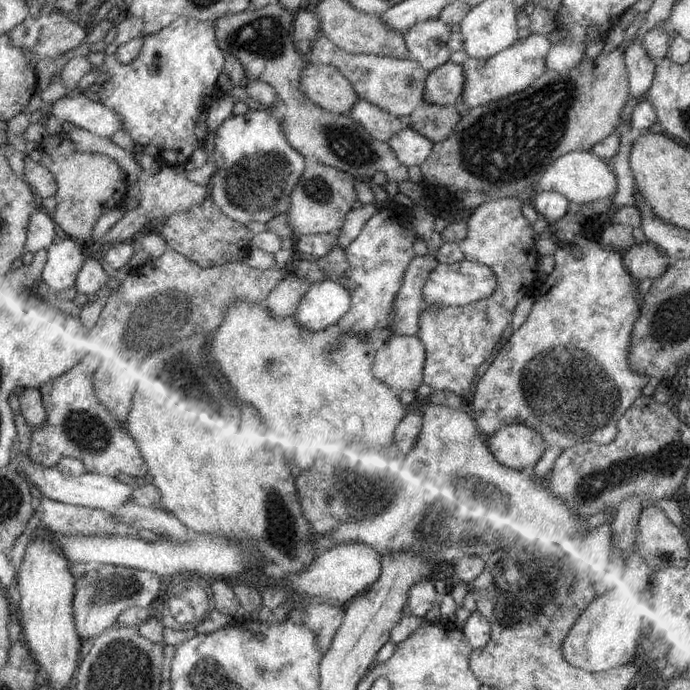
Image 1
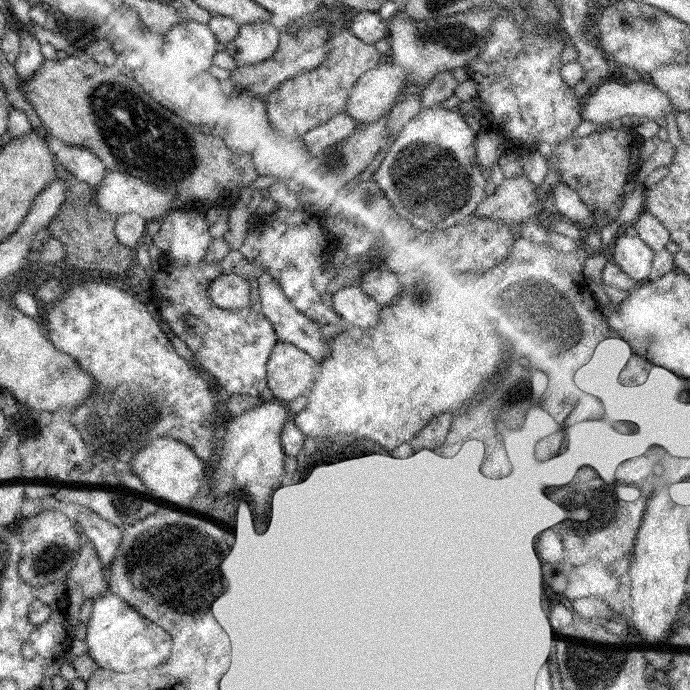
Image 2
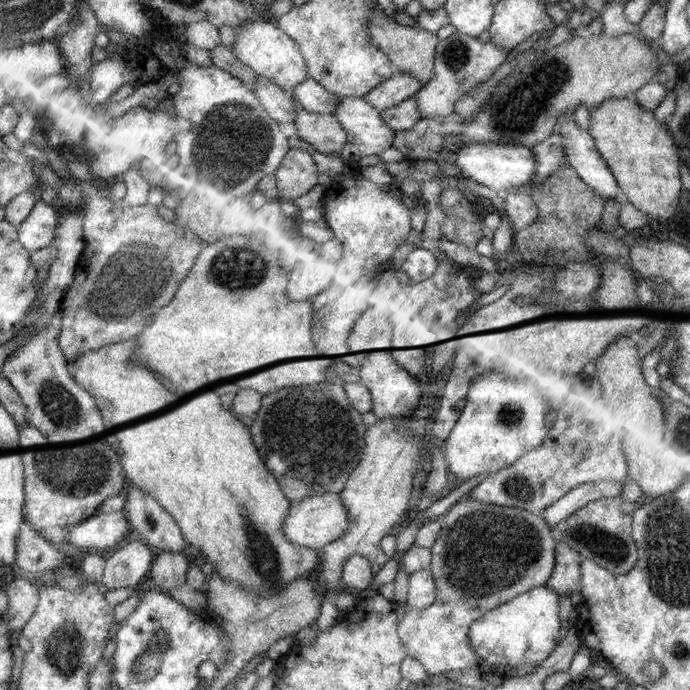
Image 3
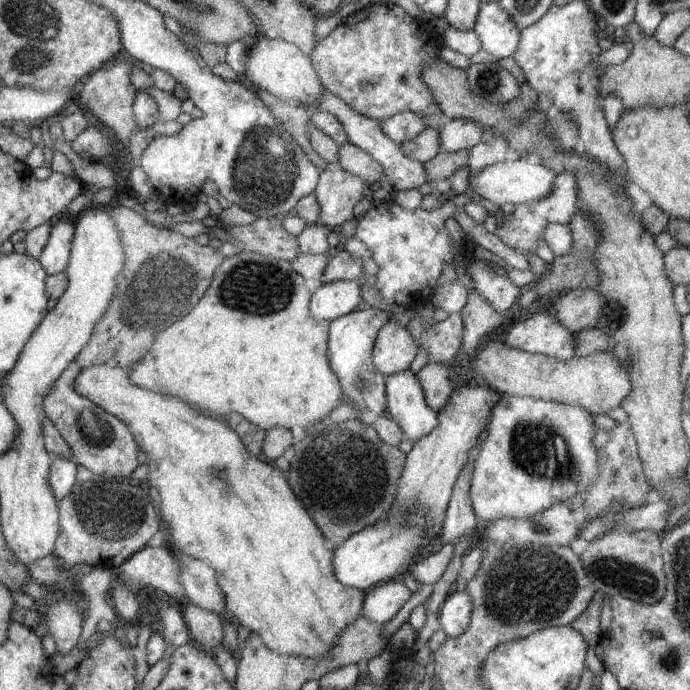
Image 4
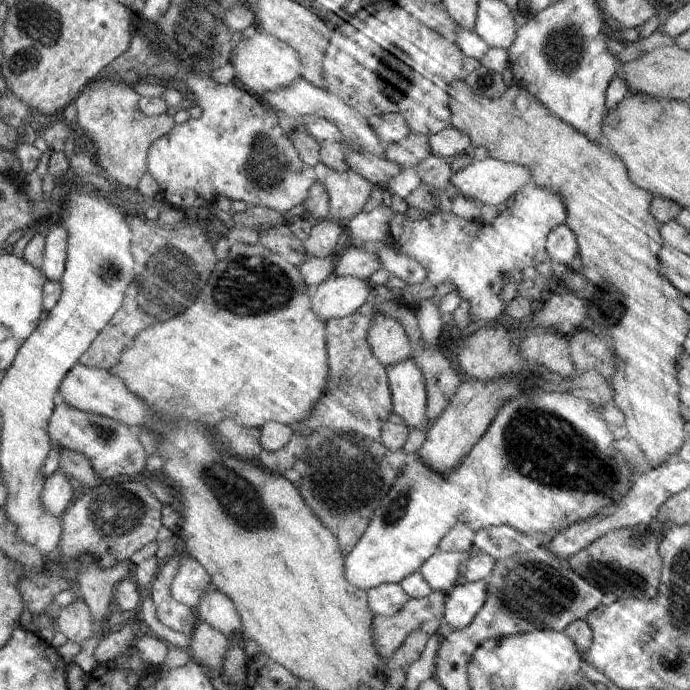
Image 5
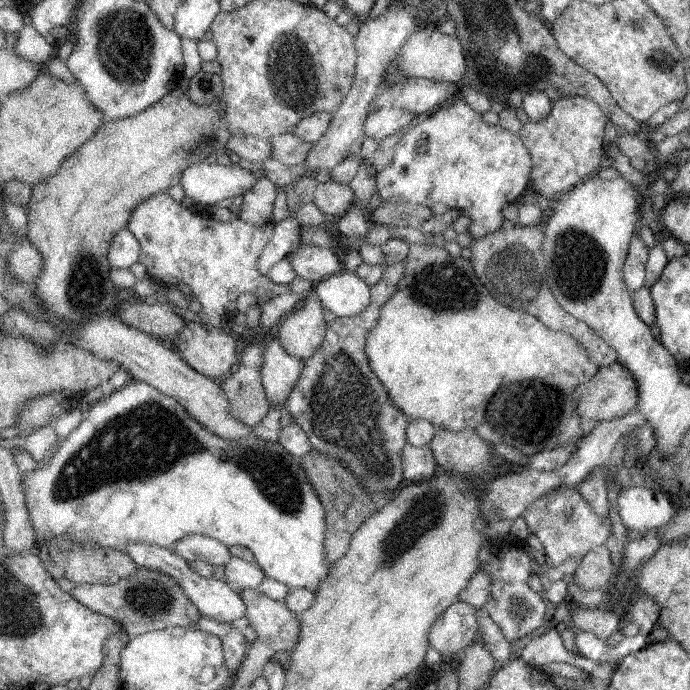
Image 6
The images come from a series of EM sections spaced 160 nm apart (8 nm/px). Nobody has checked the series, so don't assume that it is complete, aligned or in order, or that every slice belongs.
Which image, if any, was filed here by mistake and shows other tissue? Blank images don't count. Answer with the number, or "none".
none

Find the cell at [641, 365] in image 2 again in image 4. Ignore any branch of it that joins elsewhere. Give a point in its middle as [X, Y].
[103, 443]

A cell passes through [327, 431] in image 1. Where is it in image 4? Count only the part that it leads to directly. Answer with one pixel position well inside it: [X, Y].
[250, 347]

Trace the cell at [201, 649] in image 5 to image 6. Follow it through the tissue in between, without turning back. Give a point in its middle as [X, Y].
[476, 662]

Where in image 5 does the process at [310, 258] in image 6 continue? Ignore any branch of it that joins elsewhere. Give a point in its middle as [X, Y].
[357, 263]

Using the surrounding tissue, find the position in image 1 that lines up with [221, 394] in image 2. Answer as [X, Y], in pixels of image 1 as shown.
[469, 381]

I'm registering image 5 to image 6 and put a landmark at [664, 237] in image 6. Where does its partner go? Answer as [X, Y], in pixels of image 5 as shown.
[25, 237]

